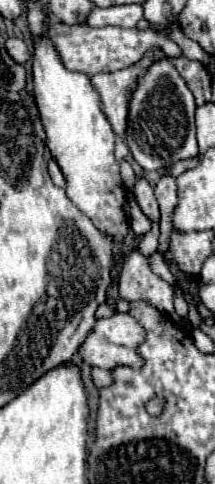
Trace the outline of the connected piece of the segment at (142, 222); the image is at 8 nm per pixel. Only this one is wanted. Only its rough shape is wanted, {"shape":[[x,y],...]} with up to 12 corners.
{"shape":[[129,196],[127,216],[135,234],[151,230],[149,218]]}

